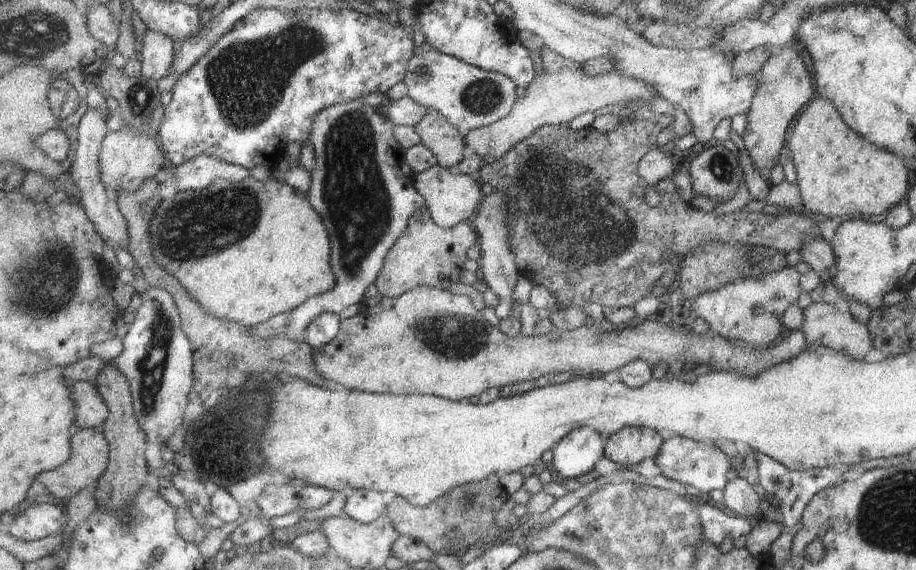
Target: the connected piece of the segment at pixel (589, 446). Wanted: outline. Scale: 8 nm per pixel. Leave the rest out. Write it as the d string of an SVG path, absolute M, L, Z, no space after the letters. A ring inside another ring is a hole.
M591 427L572 430L553 448L555 470L563 479L577 478L595 470L604 457L606 439Z

